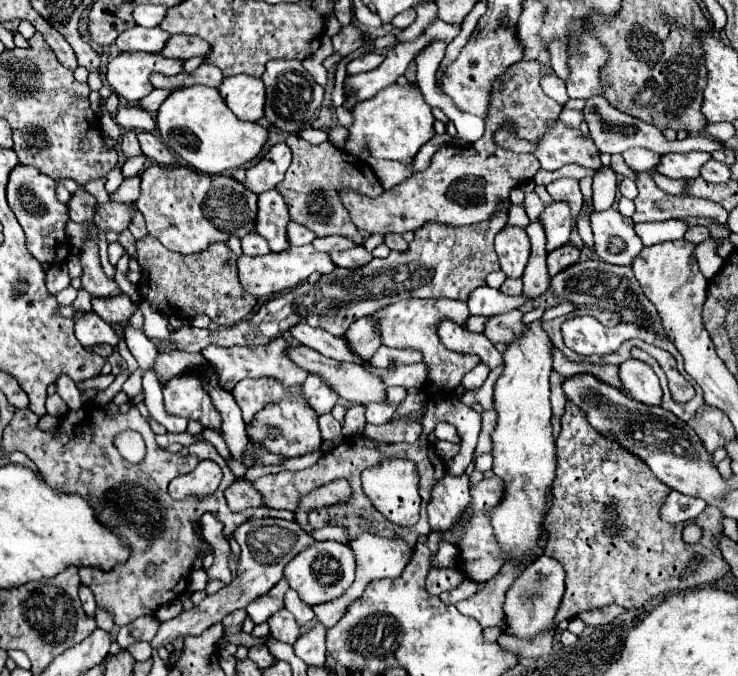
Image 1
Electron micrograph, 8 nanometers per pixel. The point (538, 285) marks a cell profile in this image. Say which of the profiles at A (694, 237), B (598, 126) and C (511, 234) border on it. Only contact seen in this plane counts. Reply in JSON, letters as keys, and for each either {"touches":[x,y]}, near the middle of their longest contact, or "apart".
{"A":"apart","B":"apart","C":{"touches":[529,252]}}

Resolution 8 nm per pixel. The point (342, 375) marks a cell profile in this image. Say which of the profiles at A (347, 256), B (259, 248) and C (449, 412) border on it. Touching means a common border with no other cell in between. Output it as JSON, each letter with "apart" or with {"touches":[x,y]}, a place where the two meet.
{"A":"apart","B":"apart","C":"apart"}

